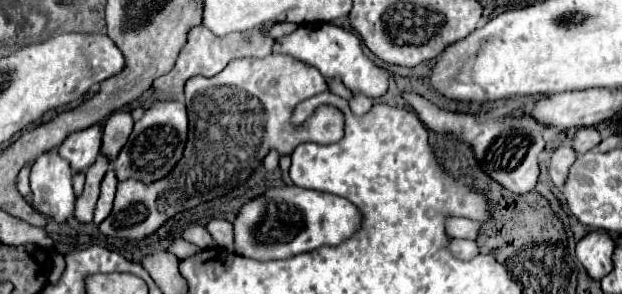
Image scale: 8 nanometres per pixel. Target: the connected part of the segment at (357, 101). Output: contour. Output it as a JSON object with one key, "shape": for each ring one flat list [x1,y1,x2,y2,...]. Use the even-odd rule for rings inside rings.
{"shape":[[353,92,353,98,350,100,349,105,351,110,360,116,371,109,373,101,361,93]]}

